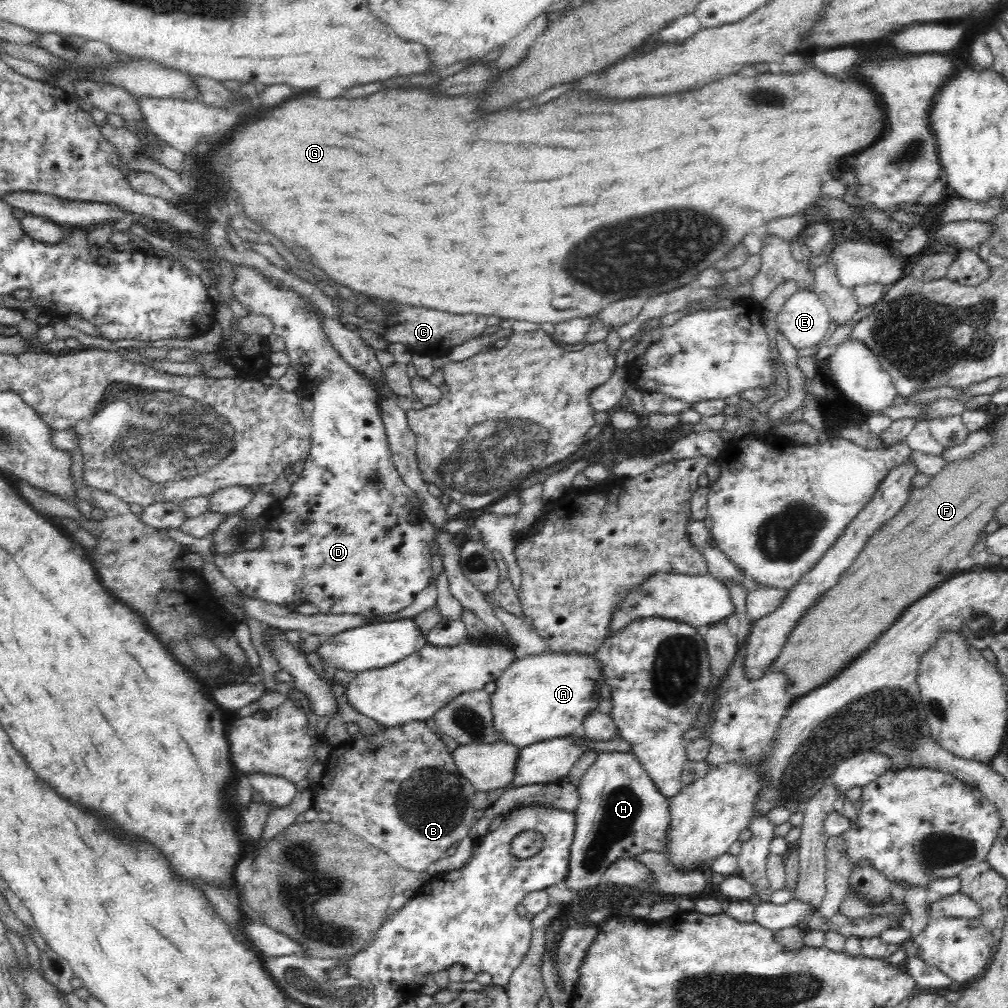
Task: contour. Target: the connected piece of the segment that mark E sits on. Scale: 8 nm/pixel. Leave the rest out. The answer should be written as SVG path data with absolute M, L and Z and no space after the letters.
M799 290L781 306L776 324L782 336L797 350L814 348L830 335L830 317L812 290Z

